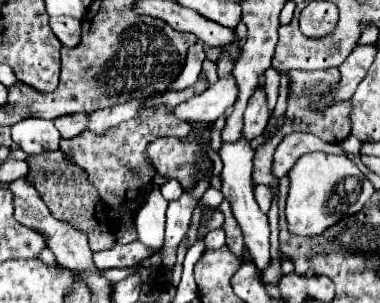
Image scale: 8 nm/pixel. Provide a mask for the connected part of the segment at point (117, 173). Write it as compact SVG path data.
M206 58L204 66L202 66L202 76L196 84L192 84L188 90L180 90L180 92L166 92L160 98L154 98L152 102L148 102L148 106L156 106L158 114L152 120L140 122L138 118L132 118L128 122L122 122L120 126L108 130L104 136L96 136L94 132L84 132L72 140L62 140L60 142L60 150L72 160L76 162L80 168L84 168L88 172L90 182L98 188L102 202L106 204L106 214L124 224L128 222L136 210L142 206L144 200L144 186L152 180L154 176L154 168L146 158L146 144L160 138L160 136L188 136L192 126L188 126L188 122L176 120L172 118L168 112L172 106L202 94L206 90L206 86L210 86L212 82L218 80L216 76L216 64Z

